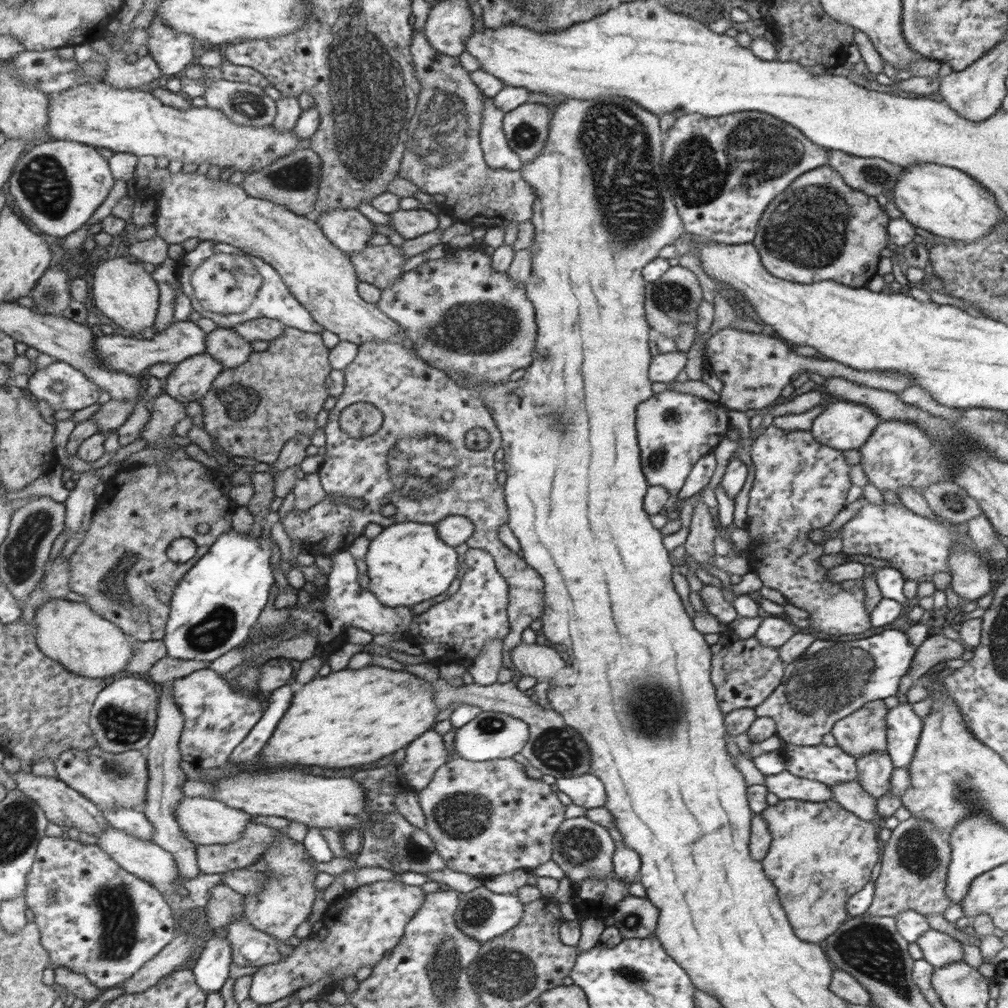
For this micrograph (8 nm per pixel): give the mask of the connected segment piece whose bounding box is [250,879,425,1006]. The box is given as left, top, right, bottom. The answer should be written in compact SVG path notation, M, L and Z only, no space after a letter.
M391 881L391 890L387 890L386 885L383 890L373 889L373 884L363 885L355 890L348 898L341 898L337 911L333 911L333 915L328 922L328 935L323 940L317 940L314 936L308 936L302 939L302 942L295 949L284 949L284 962L277 964L265 964L252 975L252 989L250 990L250 998L260 1005L277 1002L284 996L291 996L291 992L297 992L303 986L311 986L313 982L319 982L321 978L325 978L327 974L333 975L333 988L341 986L341 981L347 976L354 976L357 970L362 966L372 968L381 958L397 944L399 937L403 934L405 922L407 922L415 911L424 903L425 893L421 887L411 886L401 881Z

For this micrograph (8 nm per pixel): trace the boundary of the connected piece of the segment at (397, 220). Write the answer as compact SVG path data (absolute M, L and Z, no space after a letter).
M399 209L388 215L393 230L404 239L415 238L437 228L437 215L425 209Z

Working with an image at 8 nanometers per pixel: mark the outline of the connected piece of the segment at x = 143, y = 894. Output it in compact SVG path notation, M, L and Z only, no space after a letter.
M46 836L41 840L38 851L36 852L36 859L28 877L28 886L25 894L28 908L34 912L36 923L40 929L42 943L49 951L51 966L61 965L70 968L74 973L87 975L87 978L92 980L95 986L103 989L115 987L119 982L127 982L145 964L157 958L160 952L179 935L176 914L171 910L171 906L165 902L165 896L160 889L152 882L141 880L141 877L127 872L125 868L117 864L116 860L98 844L87 845L82 844L78 840Z

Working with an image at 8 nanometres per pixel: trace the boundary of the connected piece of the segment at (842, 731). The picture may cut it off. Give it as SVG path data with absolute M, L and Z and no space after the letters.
M876 700L844 716L832 729L836 745L852 757L871 751L885 753L887 711L883 701Z

